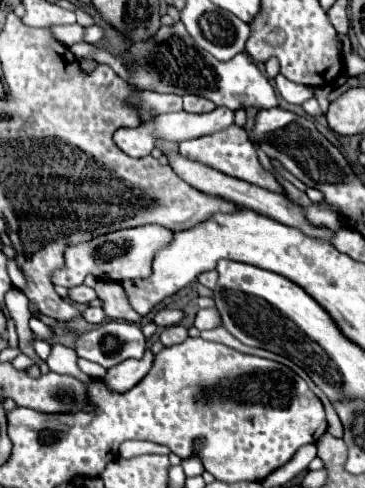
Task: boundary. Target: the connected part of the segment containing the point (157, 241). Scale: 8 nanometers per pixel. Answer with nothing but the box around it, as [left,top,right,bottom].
[51,224,173,288]

